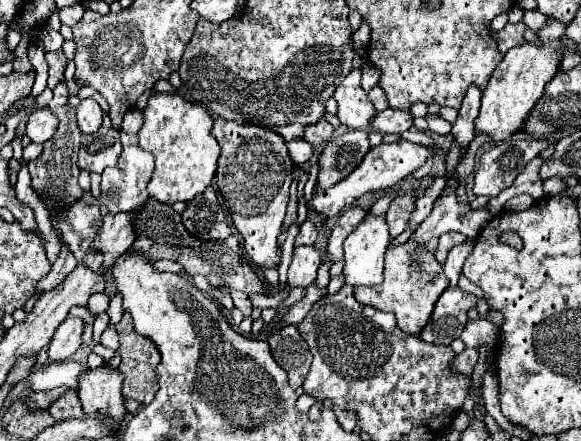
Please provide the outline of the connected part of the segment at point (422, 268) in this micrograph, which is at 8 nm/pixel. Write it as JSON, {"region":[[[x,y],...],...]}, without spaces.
{"region":[[[404,242],[396,246],[388,246],[386,250],[386,266],[384,266],[384,282],[380,286],[358,286],[354,288],[354,296],[360,304],[392,312],[396,316],[396,326],[406,330],[406,334],[418,336],[426,326],[436,300],[448,288],[448,278],[444,276],[444,266],[436,260],[434,252],[428,250],[426,244]]]}

